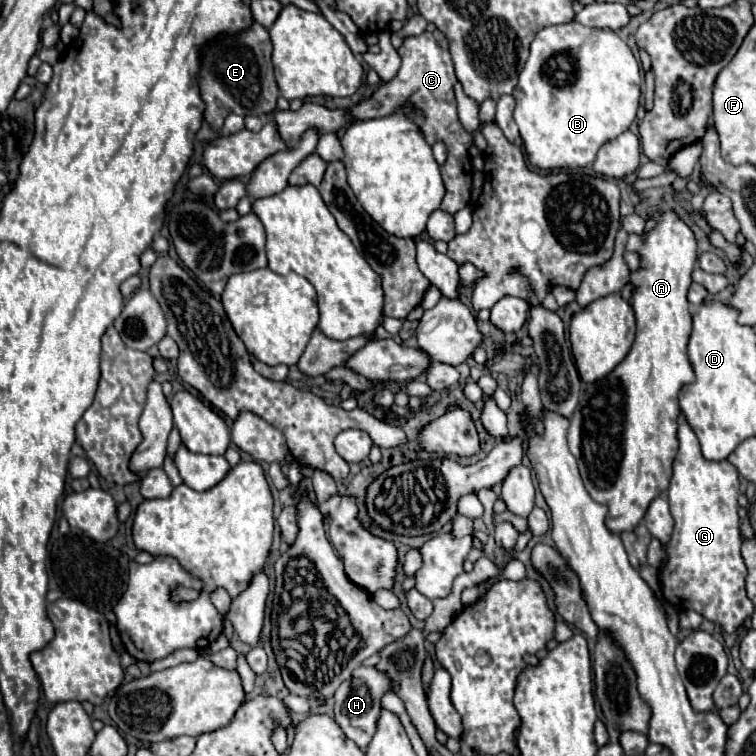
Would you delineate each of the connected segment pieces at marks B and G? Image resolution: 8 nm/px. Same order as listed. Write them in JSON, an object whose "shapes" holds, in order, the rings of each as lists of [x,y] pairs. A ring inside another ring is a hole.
{"shapes":[[[[577,21],[541,29],[531,41],[529,59],[519,73],[519,83],[513,89],[515,123],[523,137],[529,163],[539,169],[579,169],[591,165],[599,147],[627,131],[635,121],[641,95],[639,89],[639,63],[615,31],[591,29]]],[[[685,415],[677,417],[679,451],[673,461],[673,477],[669,485],[669,507],[675,529],[665,545],[667,561],[661,569],[663,597],[677,609],[693,609],[721,629],[735,633],[737,627],[753,613],[753,603],[745,593],[745,563],[741,557],[741,531],[737,515],[739,473],[725,461],[709,461],[701,453],[701,445]]]]}

